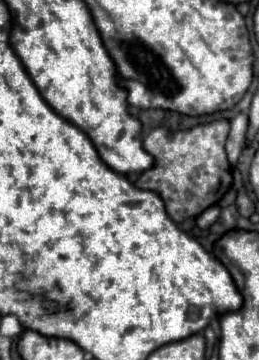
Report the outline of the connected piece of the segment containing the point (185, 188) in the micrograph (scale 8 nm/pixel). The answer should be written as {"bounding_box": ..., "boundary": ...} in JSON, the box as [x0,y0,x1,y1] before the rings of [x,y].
{"bounding_box":[136,121,232,223],"boundary":[[[214,121],[210,125],[198,125],[196,129],[176,133],[170,133],[164,127],[152,129],[144,137],[144,149],[154,157],[154,165],[140,173],[136,187],[156,191],[176,223],[198,217],[204,209],[216,205],[232,187],[232,169],[224,151],[228,129],[228,121]]]}

